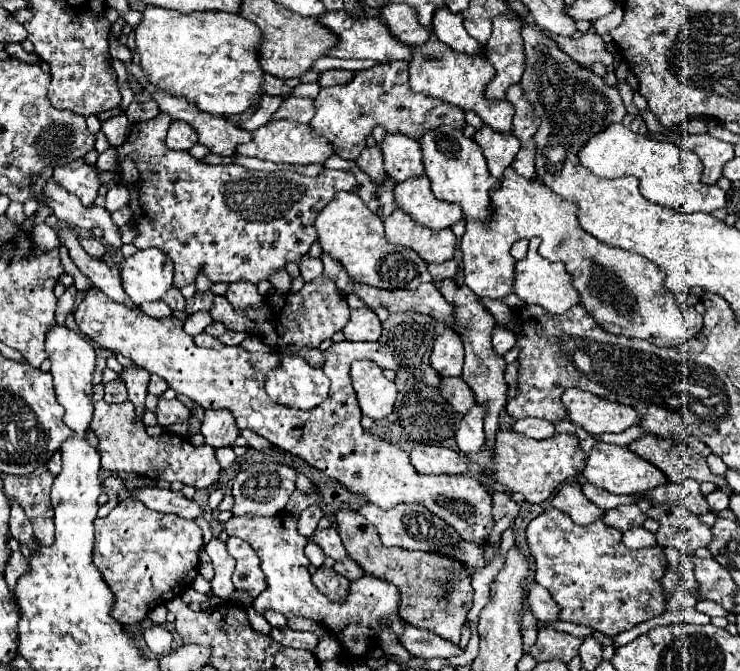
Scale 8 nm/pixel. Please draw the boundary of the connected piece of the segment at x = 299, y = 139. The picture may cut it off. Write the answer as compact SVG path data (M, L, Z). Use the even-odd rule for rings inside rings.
M271 120L253 132L251 142L237 146L237 154L263 158L263 160L271 160L271 162L313 164L313 162L325 162L327 156L333 154L333 148L325 138L313 134L313 130L307 124L299 124L293 120Z

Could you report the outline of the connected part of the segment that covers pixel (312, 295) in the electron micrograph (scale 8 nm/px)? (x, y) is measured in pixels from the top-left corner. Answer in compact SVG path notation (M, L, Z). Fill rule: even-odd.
M321 274L313 282L305 284L299 292L277 292L271 290L263 306L259 310L247 310L237 312L231 308L225 296L217 296L215 304L211 308L213 320L223 322L229 330L255 330L261 334L261 338L281 354L283 346L313 346L317 348L323 340L331 338L335 332L339 332L345 322L349 320L349 306L343 300L343 294L335 288L335 282Z

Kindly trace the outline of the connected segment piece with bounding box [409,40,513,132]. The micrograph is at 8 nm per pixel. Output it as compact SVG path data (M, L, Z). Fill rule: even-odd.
M429 40L417 46L417 58L409 62L409 84L413 92L455 104L465 112L473 110L489 128L497 132L511 132L513 106L507 100L487 100L483 96L483 90L491 78L493 66L485 58L465 58L465 54L449 50L449 46L443 46L441 50L439 40Z

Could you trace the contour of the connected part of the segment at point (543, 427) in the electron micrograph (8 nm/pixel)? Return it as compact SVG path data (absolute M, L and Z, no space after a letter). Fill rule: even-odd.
M523 418L523 420L517 420L513 424L513 430L521 432L521 434L525 434L529 438L535 438L535 440L551 438L555 434L555 426L551 422L541 420L541 418Z

